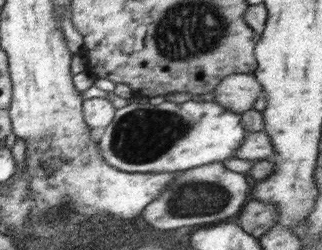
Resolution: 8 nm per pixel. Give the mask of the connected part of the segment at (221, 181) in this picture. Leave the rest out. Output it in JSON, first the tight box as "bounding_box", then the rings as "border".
{"bounding_box":[142,162,249,231],"border":[[[211,162],[179,172],[167,188],[163,188],[159,196],[143,208],[142,217],[155,230],[161,231],[223,222],[223,219],[231,219],[231,215],[241,209],[247,193],[249,185],[245,174],[227,171],[221,162]]]}

